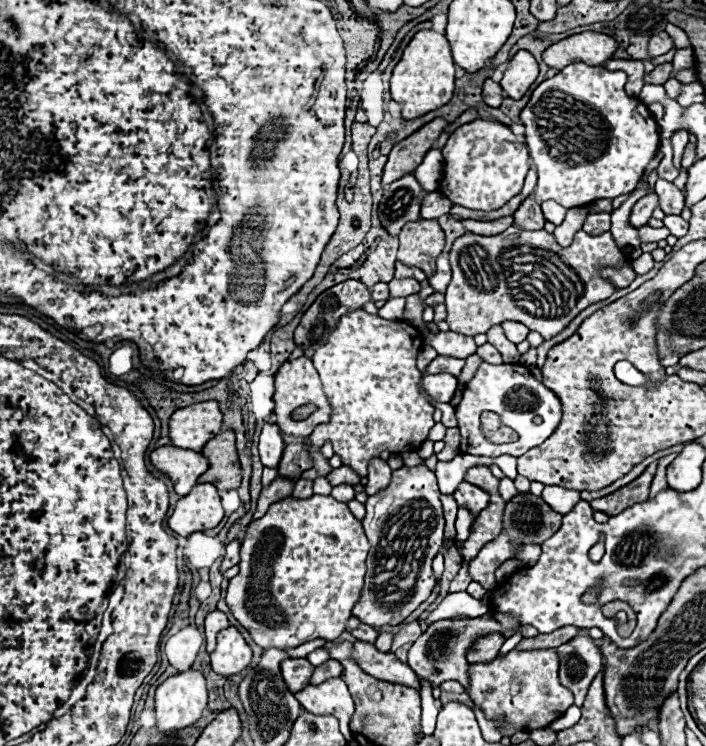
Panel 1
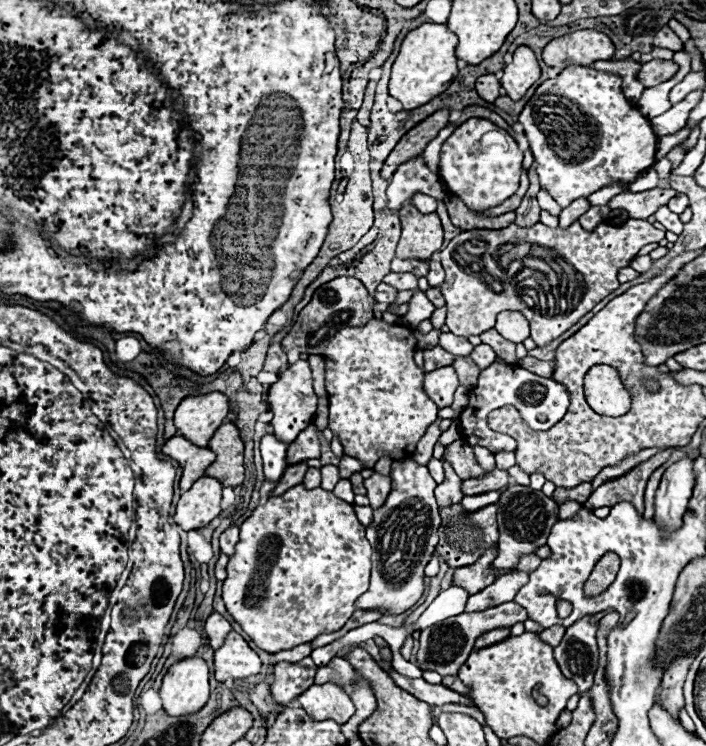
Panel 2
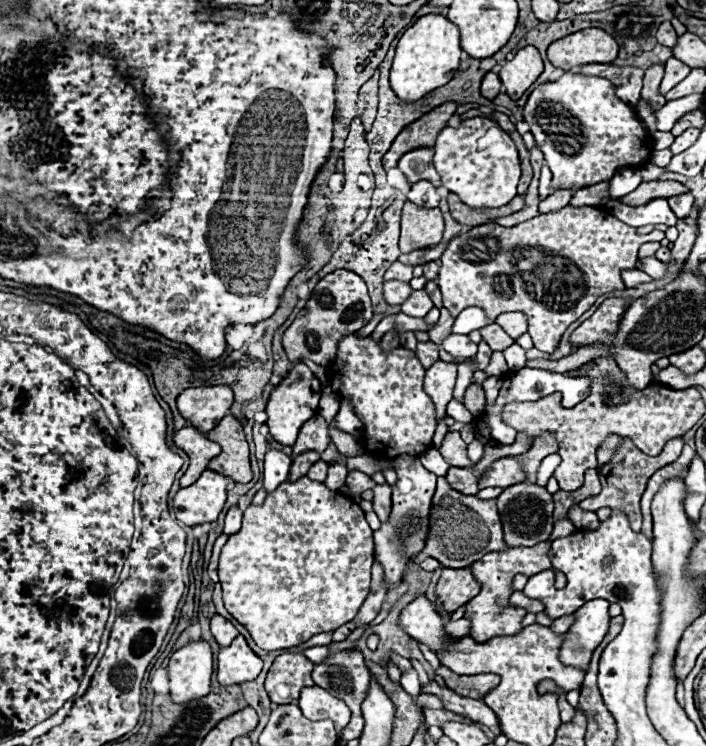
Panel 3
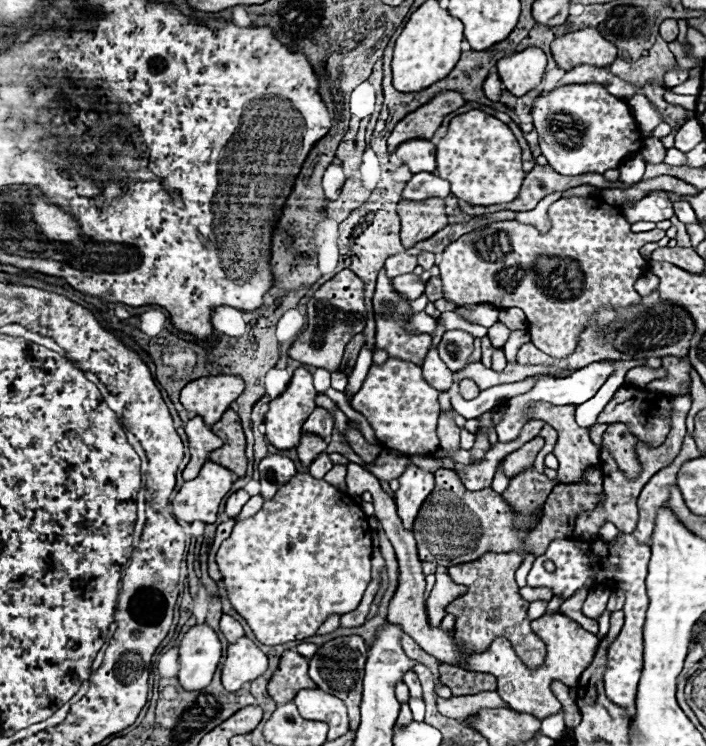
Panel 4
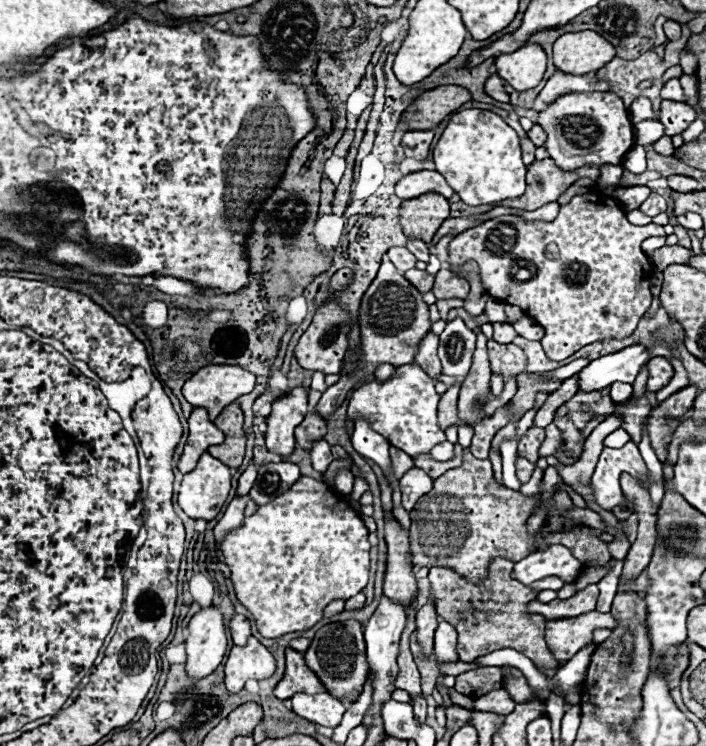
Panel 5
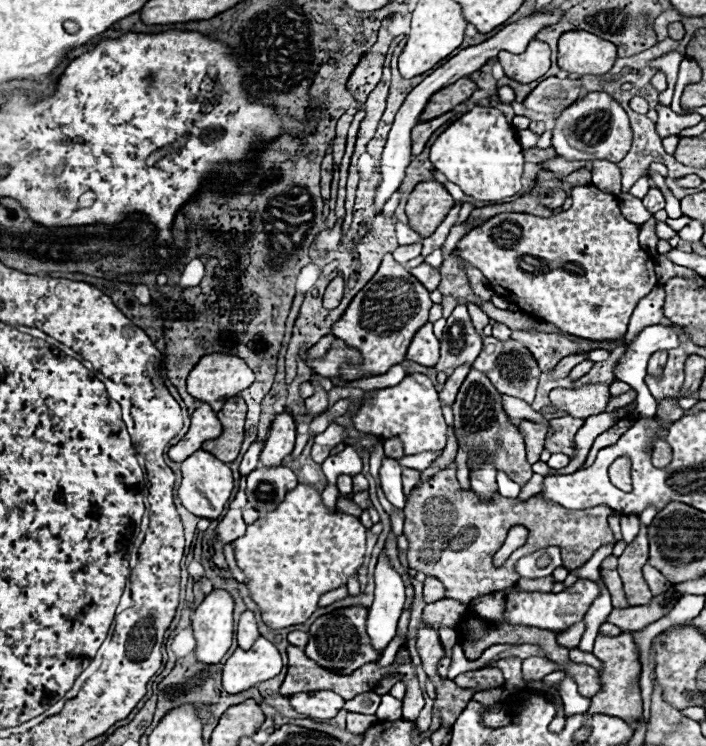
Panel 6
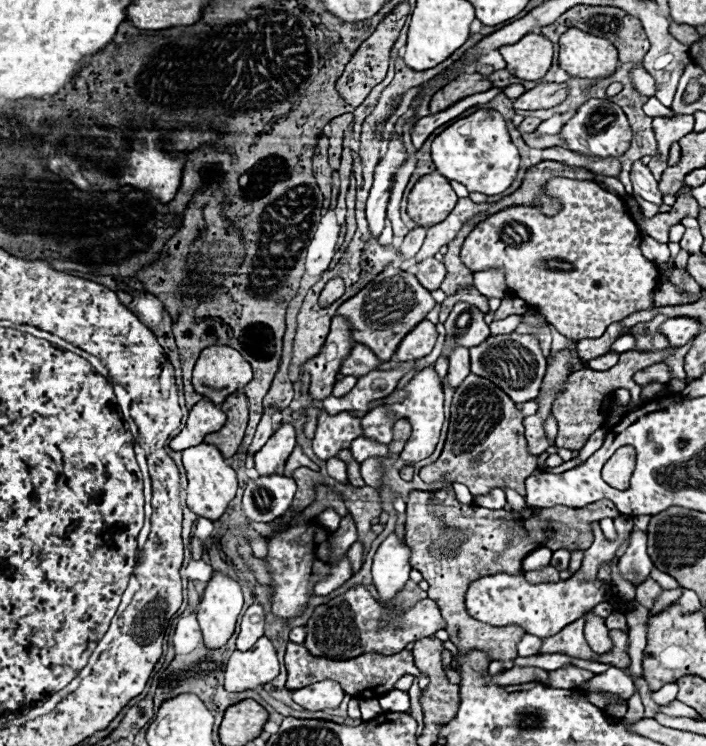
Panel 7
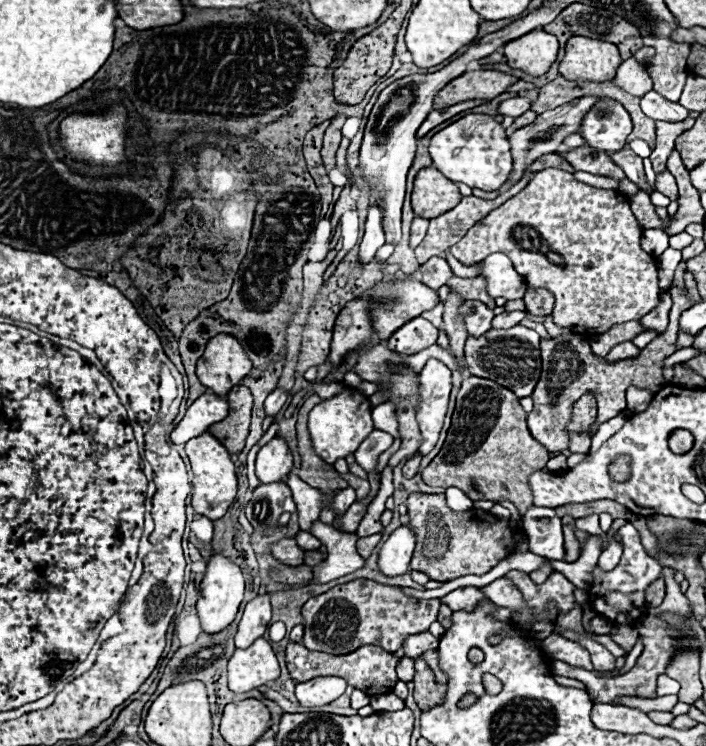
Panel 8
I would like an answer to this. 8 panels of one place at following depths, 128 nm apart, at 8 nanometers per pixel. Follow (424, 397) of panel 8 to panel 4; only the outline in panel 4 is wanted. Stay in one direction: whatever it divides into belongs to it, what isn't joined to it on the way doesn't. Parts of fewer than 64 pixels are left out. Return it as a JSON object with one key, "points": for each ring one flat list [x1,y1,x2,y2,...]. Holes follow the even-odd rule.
{"points":[[388,358,384,364,372,364,362,388,350,400,350,406,366,416,384,448,398,450,406,456,432,454,438,450,438,390,424,380,420,366,398,358]]}

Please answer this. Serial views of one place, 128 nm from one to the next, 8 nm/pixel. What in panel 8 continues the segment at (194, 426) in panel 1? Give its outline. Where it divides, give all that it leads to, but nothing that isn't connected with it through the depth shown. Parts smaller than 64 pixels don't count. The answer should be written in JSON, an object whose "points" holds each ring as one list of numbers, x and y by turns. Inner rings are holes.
{"points":[[230,334,214,336,196,364,198,380,218,396,226,396,252,370,252,362]]}

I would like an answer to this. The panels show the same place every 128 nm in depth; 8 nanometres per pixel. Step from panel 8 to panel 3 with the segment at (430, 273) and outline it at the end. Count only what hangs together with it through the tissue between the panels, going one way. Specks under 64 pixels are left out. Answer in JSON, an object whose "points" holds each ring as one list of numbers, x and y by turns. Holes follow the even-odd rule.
{"points":[[396,280,384,282,384,300,386,300,386,304,390,304,390,306,402,304,410,294,412,294,410,284,402,284,402,282,396,282]]}

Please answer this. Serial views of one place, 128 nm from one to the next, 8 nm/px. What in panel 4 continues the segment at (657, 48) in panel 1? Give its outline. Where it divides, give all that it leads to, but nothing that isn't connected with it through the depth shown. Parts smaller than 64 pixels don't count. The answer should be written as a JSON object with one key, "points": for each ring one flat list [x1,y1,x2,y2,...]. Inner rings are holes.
{"points":[[672,18,664,20,664,22,660,24,660,36,662,36,666,42,674,42,676,36,678,36,678,24,676,24,676,20,672,20]]}

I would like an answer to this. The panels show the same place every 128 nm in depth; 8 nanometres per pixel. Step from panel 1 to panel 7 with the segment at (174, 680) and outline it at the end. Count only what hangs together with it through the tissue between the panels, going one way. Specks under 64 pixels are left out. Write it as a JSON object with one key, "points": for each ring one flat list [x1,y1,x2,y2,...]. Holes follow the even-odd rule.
{"points":[[214,572,212,580,206,586,202,602,196,608,204,644,210,650,226,646,228,638,234,634,240,610,242,610,240,584,220,572]]}

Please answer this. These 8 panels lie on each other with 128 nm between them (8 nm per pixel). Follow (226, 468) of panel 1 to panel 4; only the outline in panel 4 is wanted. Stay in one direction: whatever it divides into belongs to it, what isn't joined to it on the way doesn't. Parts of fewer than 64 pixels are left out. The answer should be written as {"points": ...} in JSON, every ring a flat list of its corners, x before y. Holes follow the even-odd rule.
{"points":[[226,410,220,422,212,426,214,434,224,440,224,446,210,454,210,462,218,462,220,466,230,468,238,478,246,476,246,438,242,432,240,416,234,410]]}

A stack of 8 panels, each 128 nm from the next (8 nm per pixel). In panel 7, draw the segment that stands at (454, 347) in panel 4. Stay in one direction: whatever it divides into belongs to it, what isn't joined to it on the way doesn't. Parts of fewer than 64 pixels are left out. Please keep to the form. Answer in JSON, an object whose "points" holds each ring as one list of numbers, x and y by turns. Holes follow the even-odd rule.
{"points":[[456,302,448,320,444,322,446,326,446,348,444,348,444,358,450,358,450,352,454,346,478,346,478,342,484,342,486,336,490,336,490,330,484,322,484,314,466,302]]}

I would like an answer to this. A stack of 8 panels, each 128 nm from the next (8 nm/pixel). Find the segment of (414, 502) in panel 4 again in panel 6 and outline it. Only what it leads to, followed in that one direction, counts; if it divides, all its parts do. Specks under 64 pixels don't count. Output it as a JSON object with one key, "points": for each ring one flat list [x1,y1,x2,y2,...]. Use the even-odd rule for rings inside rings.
{"points":[[404,468,402,470,402,482,404,482,404,494,408,496,420,484,420,472,412,470,412,468]]}

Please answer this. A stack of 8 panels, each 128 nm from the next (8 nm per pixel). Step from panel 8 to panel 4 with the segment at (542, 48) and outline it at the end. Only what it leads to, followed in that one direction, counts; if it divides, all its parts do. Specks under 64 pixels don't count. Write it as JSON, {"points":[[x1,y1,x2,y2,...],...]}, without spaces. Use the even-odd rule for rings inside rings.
{"points":[[526,48,518,54,498,60,498,74,506,90,514,96,524,96,528,90,536,88,546,70,546,54,540,48]]}

